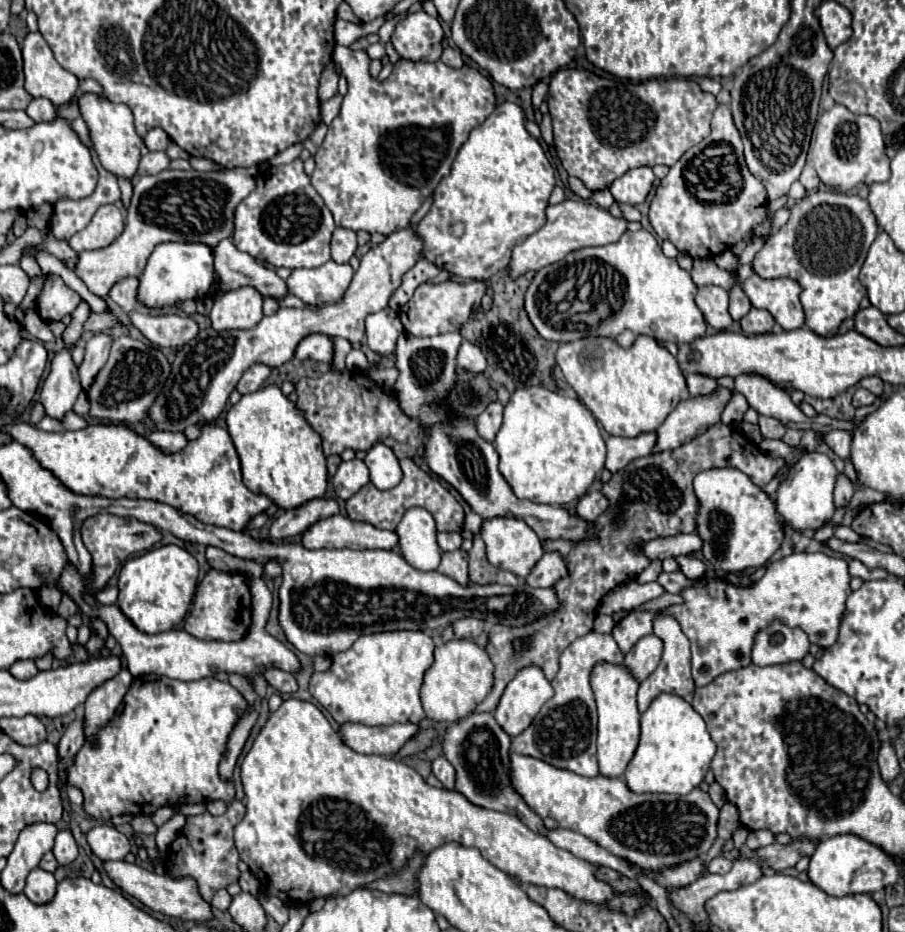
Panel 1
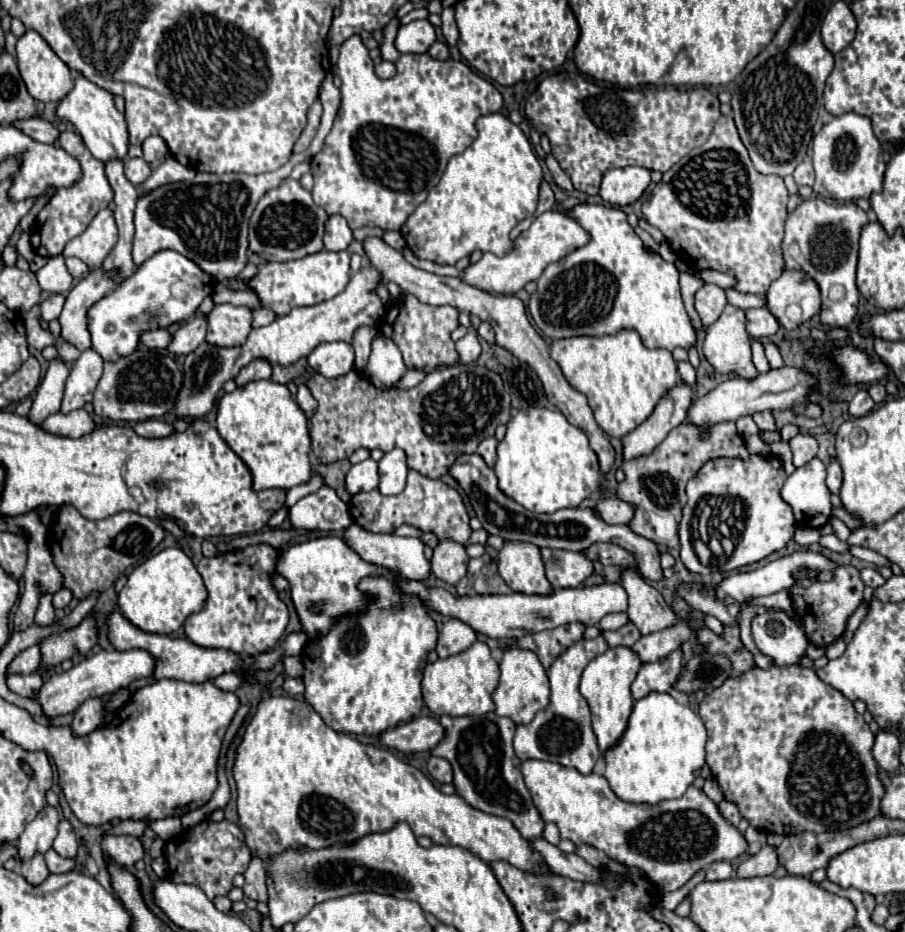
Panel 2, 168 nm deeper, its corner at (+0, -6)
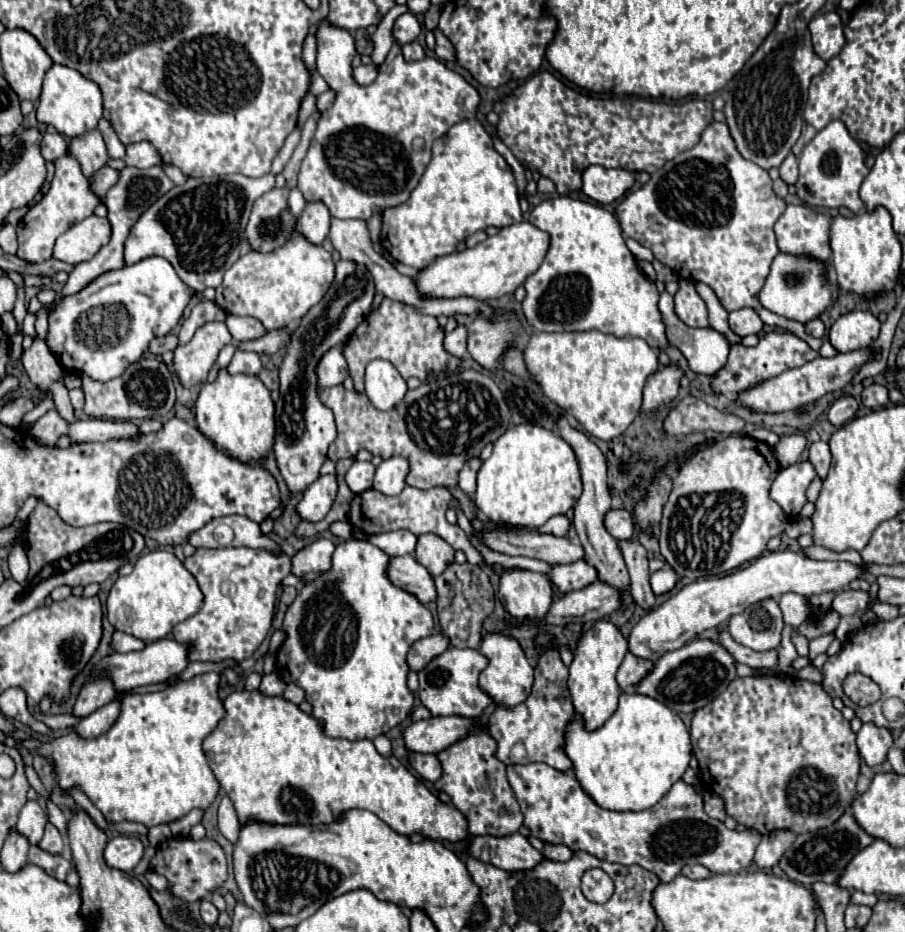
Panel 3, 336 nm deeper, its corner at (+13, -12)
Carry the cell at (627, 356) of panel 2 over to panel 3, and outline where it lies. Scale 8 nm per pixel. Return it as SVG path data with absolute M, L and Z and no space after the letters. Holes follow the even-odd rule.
M601 331L535 333L525 349L525 363L541 391L573 415L581 427L603 441L621 435L641 409L641 393L649 375L657 373L657 351L637 337L615 337Z

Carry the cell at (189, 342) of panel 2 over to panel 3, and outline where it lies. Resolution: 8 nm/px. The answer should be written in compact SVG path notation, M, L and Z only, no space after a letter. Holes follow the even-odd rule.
M201 301L201 303L197 303L193 307L191 315L183 321L183 325L179 329L179 335L177 335L179 337L179 345L189 343L191 337L195 335L195 331L203 323L207 323L207 321L225 321L225 317L227 317L225 311L217 303L213 303L213 301Z

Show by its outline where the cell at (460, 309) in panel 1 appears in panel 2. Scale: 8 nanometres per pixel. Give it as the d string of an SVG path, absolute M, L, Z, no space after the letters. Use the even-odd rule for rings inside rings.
M402 295L396 307L390 313L396 313L392 325L392 341L400 347L404 355L404 363L410 369L434 369L438 365L452 365L458 361L458 353L454 349L454 341L450 333L458 327L458 311L450 305L432 307L420 303L416 297Z

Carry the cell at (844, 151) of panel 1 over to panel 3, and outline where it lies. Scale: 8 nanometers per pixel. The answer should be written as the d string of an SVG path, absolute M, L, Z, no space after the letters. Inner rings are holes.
M835 119L825 129L821 129L811 143L805 145L801 157L799 157L799 179L795 183L797 195L803 203L811 207L847 207L855 213L865 211L865 205L859 197L859 187L869 173L865 165L865 155L859 143L849 135L847 127Z

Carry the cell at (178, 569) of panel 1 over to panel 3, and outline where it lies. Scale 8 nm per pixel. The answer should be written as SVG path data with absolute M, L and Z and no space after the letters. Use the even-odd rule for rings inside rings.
M151 551L135 563L129 575L113 583L107 597L107 619L117 631L151 643L167 637L177 623L195 615L201 603L203 593L183 563L169 551Z

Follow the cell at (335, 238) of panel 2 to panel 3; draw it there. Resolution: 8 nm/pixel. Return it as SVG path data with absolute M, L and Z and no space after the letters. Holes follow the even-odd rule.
M307 203L299 219L301 235L313 245L321 245L329 237L329 227L331 227L329 209L323 203Z

